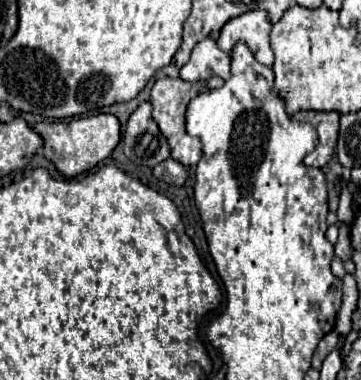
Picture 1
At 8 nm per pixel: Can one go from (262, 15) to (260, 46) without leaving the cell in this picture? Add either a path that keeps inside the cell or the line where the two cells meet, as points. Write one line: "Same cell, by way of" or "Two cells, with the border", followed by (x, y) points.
Same cell, by way of (251, 25)

